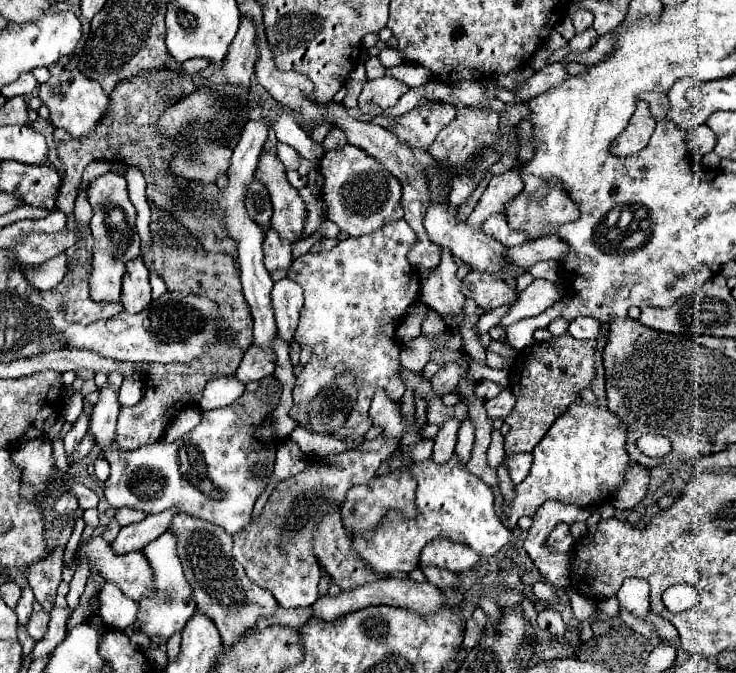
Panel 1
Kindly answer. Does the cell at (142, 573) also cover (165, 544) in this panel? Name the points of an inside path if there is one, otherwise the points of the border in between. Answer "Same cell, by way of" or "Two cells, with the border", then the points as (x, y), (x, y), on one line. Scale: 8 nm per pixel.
Two cells, with the border (139, 602), (145, 598), (154, 598), (155, 595), (154, 571), (152, 571), (150, 562), (142, 552)

